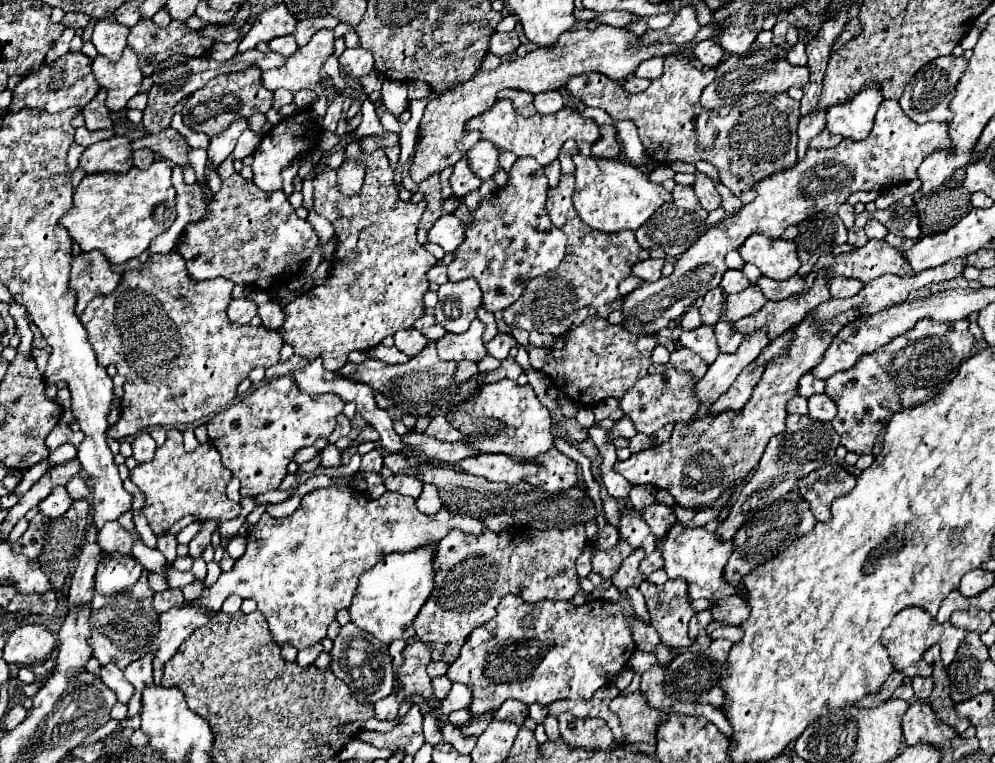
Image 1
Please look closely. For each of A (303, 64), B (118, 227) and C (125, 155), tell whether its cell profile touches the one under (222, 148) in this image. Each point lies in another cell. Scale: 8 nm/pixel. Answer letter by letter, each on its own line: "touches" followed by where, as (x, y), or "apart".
A: apart
B: apart
C: apart

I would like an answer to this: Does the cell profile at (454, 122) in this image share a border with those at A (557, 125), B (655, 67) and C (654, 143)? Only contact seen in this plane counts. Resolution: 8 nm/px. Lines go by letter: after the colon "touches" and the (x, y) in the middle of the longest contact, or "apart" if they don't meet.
A: touches (478, 115)
B: touches (645, 60)
C: touches (590, 72)

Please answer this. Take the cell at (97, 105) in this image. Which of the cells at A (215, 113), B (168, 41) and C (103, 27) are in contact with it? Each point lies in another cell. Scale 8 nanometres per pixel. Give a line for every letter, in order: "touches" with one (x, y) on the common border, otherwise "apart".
A: apart
B: apart
C: apart

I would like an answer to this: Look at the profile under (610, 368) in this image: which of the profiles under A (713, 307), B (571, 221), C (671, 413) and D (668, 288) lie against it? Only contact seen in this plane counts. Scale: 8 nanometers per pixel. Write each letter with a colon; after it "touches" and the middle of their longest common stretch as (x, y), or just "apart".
A: apart
B: touches (585, 319)
C: touches (633, 385)
D: touches (636, 332)

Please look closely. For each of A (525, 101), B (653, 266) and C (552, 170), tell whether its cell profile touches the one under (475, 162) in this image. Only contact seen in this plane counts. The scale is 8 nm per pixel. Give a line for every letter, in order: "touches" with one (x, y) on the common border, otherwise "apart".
A: apart
B: apart
C: apart

